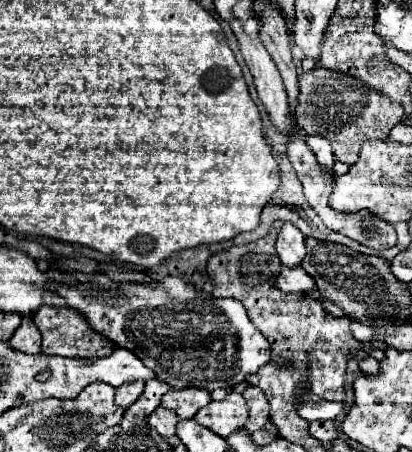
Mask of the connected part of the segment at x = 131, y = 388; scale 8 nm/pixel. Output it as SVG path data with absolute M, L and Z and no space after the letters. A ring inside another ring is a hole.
M134 381L134 383L124 383L116 387L116 405L122 409L128 409L144 391L144 381Z

